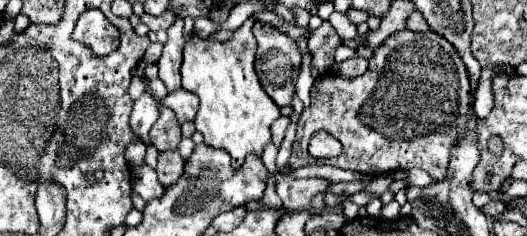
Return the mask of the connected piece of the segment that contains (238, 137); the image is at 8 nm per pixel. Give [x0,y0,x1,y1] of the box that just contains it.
[182,19,280,169]

